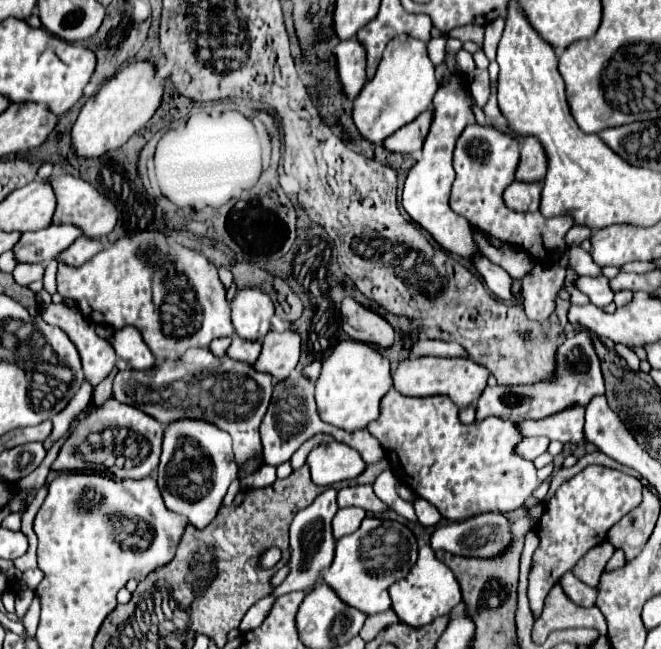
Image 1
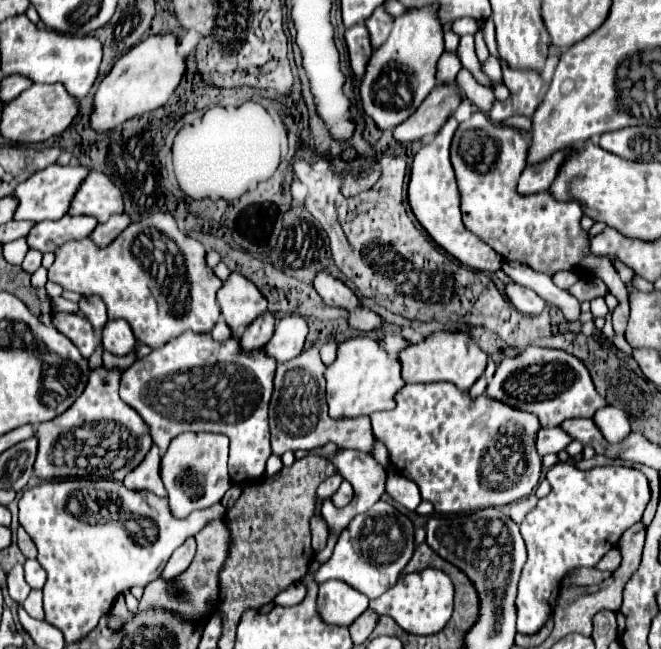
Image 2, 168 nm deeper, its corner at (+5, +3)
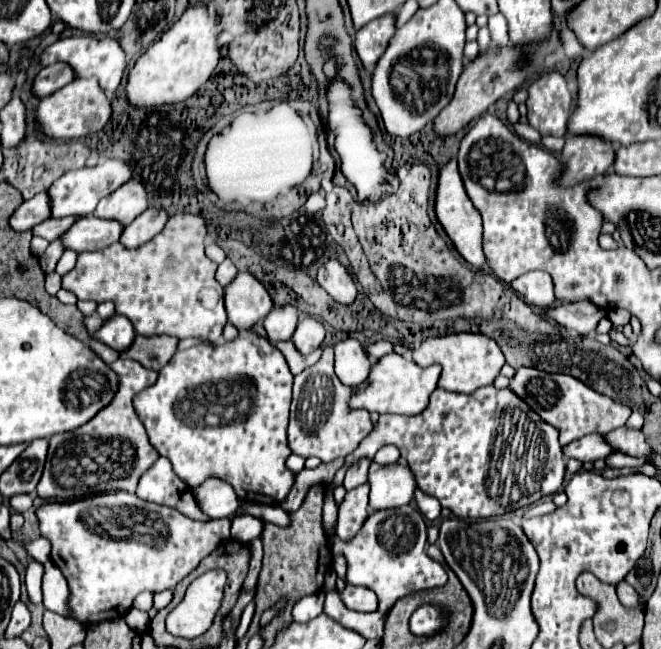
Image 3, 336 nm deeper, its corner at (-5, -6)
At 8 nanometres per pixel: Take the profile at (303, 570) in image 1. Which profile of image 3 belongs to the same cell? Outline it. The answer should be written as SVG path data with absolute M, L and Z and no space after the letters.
M364 457L364 459L358 459L354 465L350 465L350 467L346 469L346 477L344 477L344 487L346 487L346 491L350 491L350 489L354 489L354 487L358 487L358 485L362 485L362 483L366 483L370 463L372 463L372 459Z

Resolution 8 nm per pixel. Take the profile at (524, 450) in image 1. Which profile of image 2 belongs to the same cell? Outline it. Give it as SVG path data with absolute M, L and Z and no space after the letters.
M540 428L538 436L536 436L536 450L540 456L556 454L556 452L564 450L570 440L572 438L560 428Z

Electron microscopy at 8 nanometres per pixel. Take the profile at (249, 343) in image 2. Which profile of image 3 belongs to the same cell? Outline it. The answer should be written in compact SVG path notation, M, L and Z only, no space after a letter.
M282 305L274 307L264 319L264 329L268 331L270 341L288 341L298 325L298 307Z

